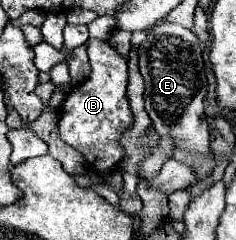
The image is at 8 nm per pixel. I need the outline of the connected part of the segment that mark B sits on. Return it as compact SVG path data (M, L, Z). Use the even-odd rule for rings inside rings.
M91 40L87 54L91 76L83 84L71 88L65 102L61 104L59 134L69 146L85 156L91 170L95 170L97 174L109 174L121 160L121 148L117 142L119 134L133 122L133 114L129 110L129 100L125 94L127 60L113 46L109 46L109 42L103 40Z

